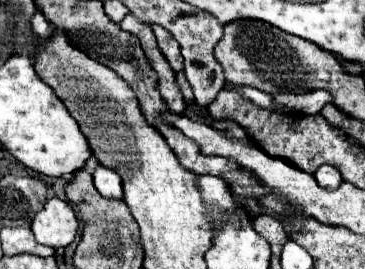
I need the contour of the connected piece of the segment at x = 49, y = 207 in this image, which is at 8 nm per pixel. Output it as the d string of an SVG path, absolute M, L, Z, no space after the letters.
M50 198L32 222L32 232L40 244L62 248L68 246L78 232L74 208L60 198Z

